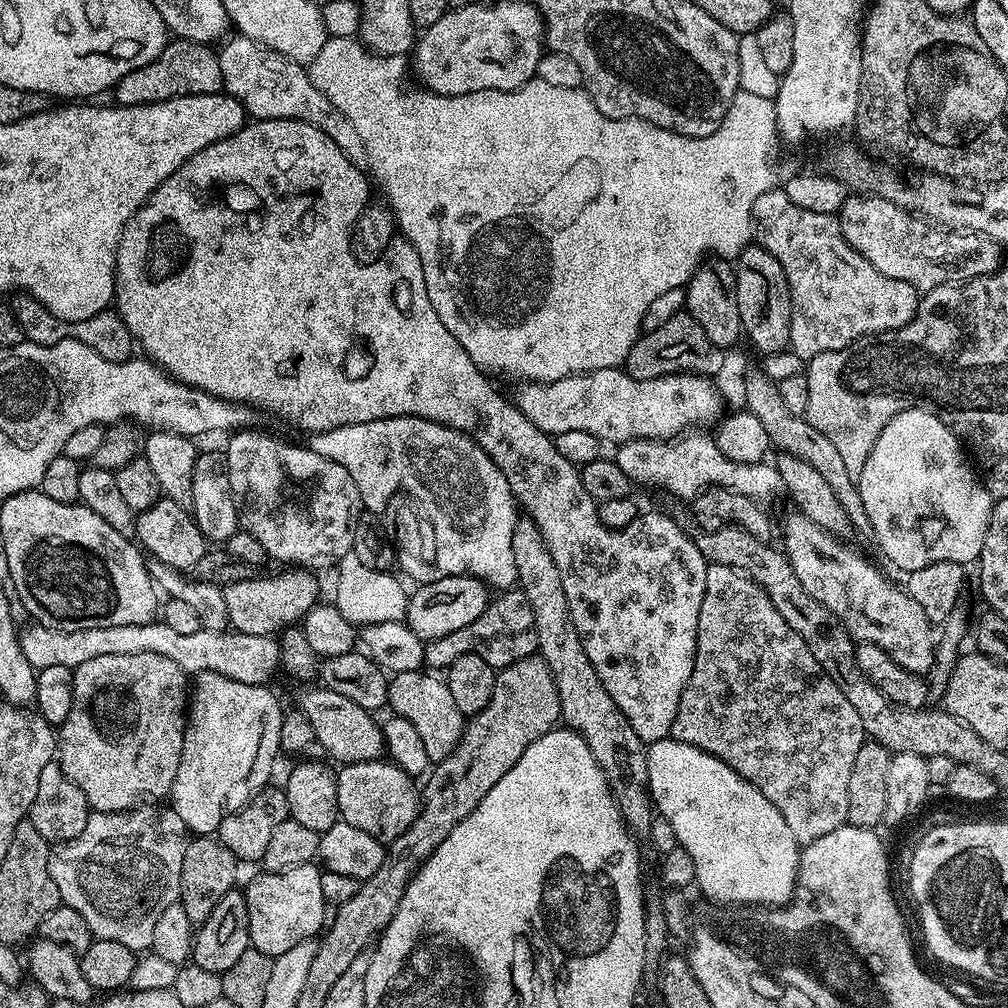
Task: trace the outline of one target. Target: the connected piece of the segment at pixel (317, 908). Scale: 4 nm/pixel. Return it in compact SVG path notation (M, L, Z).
M315 863L294 866L281 872L261 871L243 889L248 911L248 938L251 947L273 958L286 954L298 942L321 935L326 924L321 869Z

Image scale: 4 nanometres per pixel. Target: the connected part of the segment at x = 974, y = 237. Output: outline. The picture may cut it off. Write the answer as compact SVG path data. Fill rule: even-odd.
M875 194L849 195L848 201L840 207L838 219L848 245L858 250L874 270L888 278L910 282L910 286L921 293L943 284L985 276L1002 263L1001 245L984 233L937 226Z

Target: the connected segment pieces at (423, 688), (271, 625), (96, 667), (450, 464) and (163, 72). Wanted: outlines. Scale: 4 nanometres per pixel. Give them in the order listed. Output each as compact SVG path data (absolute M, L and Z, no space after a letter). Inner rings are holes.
M417 670L414 672L397 672L388 681L387 707L393 713L418 730L422 737L422 743L429 761L439 762L449 756L458 746L458 742L464 733L466 718L462 710L454 702L450 695L450 686L447 679L438 677L428 670Z
M284 570L277 576L254 574L246 582L223 585L228 623L242 634L270 636L303 621L310 609L321 599L320 584L308 570Z
M102 654L98 658L90 658L90 662L82 662L72 674L74 682L74 702L70 702L70 714L66 714L66 722L58 726L58 763L60 769L86 794L88 806L92 812L127 812L145 802L160 802L169 795L174 786L174 778L178 774L178 762L182 754L186 713L190 703L190 680L178 666L162 654Z
M395 416L314 432L307 437L306 444L314 454L338 462L338 466L354 478L354 486L358 486L360 502L365 509L392 507L390 528L394 533L398 568L416 580L417 585L438 582L438 578L447 576L473 576L492 590L508 590L517 583L514 526L518 505L506 478L502 478L502 470L498 470L498 466L494 466L490 457L466 434L417 416Z
M176 38L164 45L154 62L146 62L146 66L138 66L138 70L130 70L130 74L122 77L115 86L114 100L116 104L136 106L162 102L175 96L214 94L222 91L224 78L219 55L209 45L199 44L196 40Z

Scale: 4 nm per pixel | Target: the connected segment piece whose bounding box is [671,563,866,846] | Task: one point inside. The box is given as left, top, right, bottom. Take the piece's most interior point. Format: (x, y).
(757, 699)

